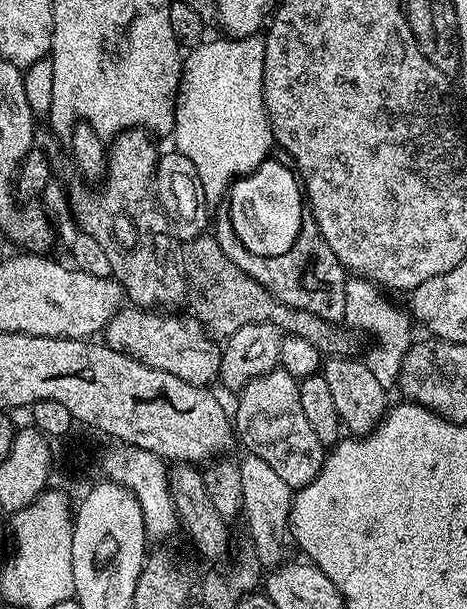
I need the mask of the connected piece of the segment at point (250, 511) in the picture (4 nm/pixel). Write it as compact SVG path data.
M247 454L239 462L241 472L241 494L243 496L243 514L247 518L249 541L255 547L257 556L265 568L274 568L284 561L283 537L289 534L291 520L291 503L293 501L293 488L265 464L257 456Z

